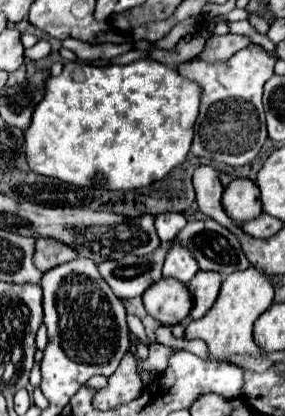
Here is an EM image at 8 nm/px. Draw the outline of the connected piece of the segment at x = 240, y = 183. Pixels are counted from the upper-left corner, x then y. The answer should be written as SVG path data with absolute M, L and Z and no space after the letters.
M248 178L232 180L226 186L220 202L224 212L238 224L262 214L262 204L258 204L258 186Z

